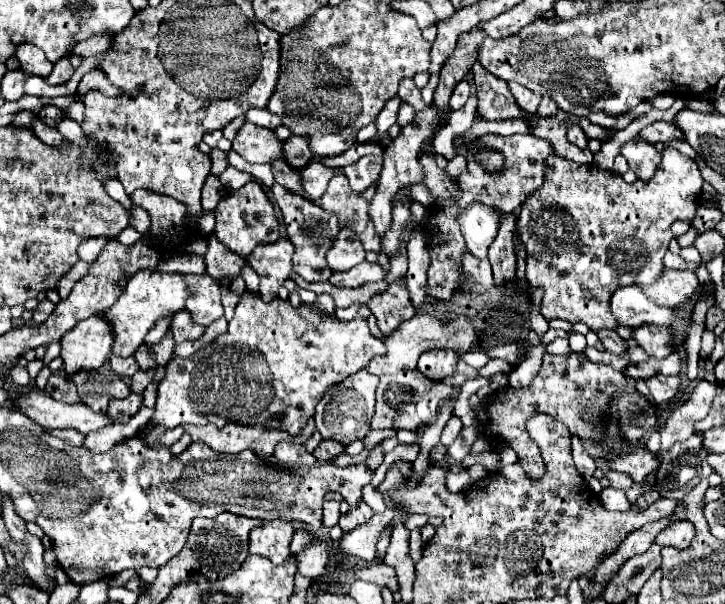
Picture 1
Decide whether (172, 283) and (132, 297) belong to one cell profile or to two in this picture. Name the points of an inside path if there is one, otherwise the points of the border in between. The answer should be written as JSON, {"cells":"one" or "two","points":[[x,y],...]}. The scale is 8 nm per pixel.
{"cells":"one","points":[[143,288]]}

